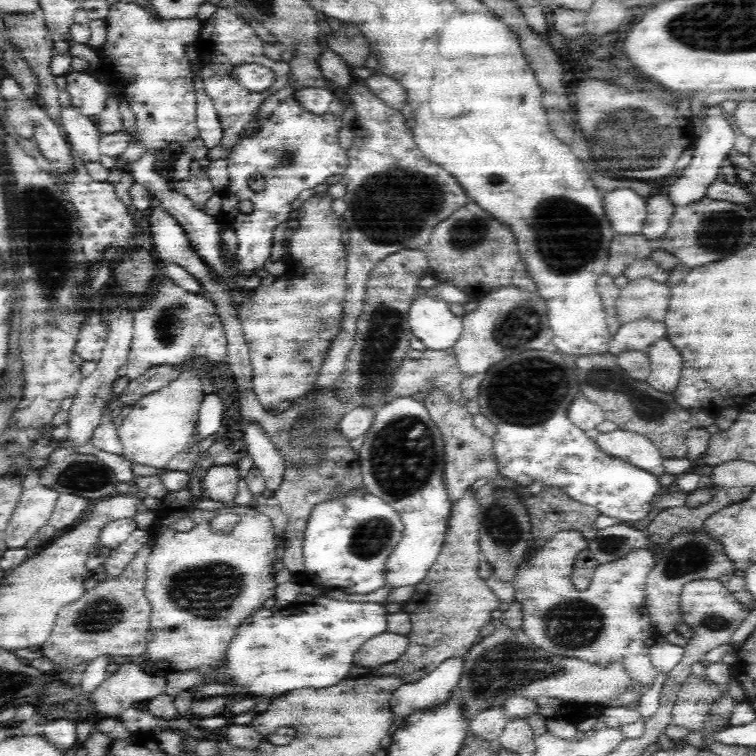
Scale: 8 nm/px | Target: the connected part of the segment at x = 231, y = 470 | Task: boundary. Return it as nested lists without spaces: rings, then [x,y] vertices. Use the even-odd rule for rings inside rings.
[[[224,464],[224,466],[212,466],[206,470],[202,478],[202,498],[216,500],[216,502],[230,502],[234,500],[240,484],[240,474],[236,464]]]

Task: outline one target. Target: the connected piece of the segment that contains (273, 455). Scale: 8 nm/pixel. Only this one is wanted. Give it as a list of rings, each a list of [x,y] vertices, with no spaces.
[[[250,422],[248,426],[242,426],[242,430],[244,430],[244,442],[248,444],[248,452],[254,458],[254,466],[262,472],[266,480],[266,490],[276,492],[278,486],[284,482],[286,474],[282,456],[278,454],[278,450],[268,440],[266,432],[262,432],[260,426]]]

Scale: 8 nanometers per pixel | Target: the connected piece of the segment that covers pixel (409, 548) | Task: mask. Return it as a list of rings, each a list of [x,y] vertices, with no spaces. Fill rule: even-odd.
[[[398,398],[384,408],[376,408],[372,430],[366,434],[366,444],[360,450],[360,466],[364,484],[370,494],[388,502],[404,522],[404,536],[386,560],[384,588],[396,590],[406,586],[418,586],[442,552],[442,542],[446,538],[446,526],[452,510],[452,502],[448,502],[446,498],[444,484],[444,436],[432,422],[428,410],[424,408],[424,402],[416,402],[412,398]]]

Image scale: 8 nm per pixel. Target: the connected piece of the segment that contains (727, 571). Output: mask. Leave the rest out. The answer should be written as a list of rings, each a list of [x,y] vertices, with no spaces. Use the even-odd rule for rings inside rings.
[[[682,530],[674,534],[666,544],[654,550],[654,568],[646,576],[646,612],[650,616],[654,632],[660,636],[668,636],[674,632],[678,622],[682,622],[682,614],[678,610],[680,590],[686,582],[696,580],[722,580],[736,574],[736,564],[726,556],[724,546],[712,538],[706,530]]]

